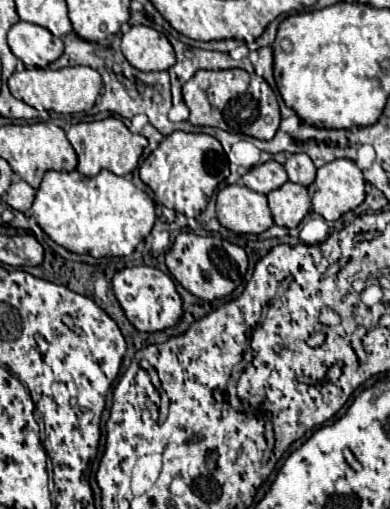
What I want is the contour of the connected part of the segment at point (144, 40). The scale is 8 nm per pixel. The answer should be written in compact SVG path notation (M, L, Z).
M145 25L129 27L123 33L121 51L139 71L163 71L175 63L175 53L167 37Z

